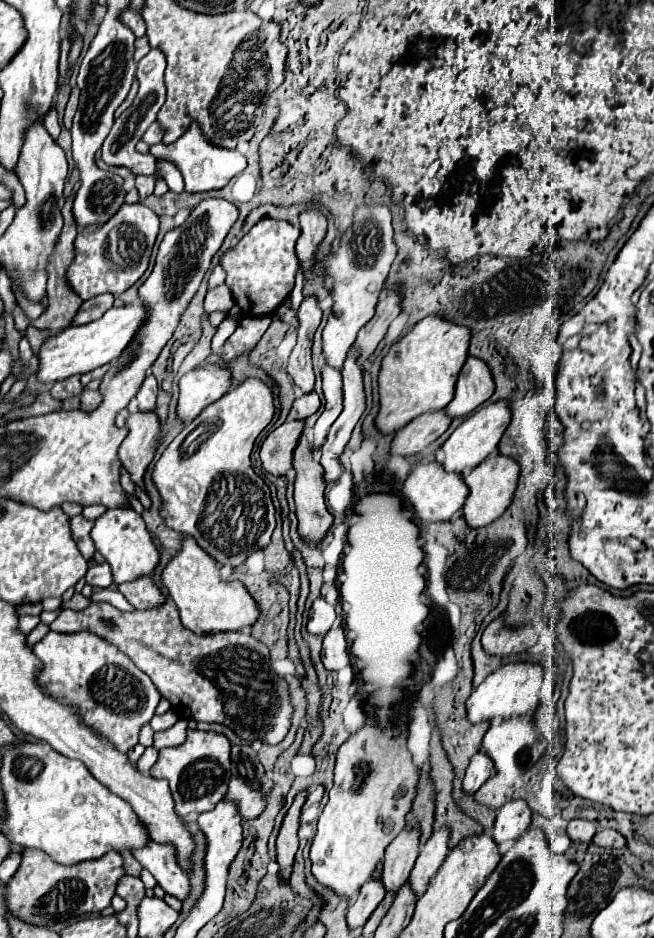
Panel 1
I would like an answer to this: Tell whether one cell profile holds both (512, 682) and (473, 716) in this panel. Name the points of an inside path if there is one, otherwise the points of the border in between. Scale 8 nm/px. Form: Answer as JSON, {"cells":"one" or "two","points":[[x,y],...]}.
{"cells":"one","points":[[490,696]]}

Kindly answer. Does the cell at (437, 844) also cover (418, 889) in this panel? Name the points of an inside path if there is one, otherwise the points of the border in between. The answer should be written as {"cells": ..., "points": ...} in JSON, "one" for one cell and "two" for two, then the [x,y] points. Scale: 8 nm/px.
{"cells":"one","points":[[422,867]]}

